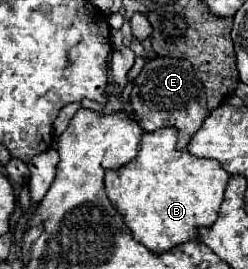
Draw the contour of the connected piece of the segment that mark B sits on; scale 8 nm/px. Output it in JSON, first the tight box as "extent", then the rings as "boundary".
{"extent":[105,128,229,252],"boundary":[[[159,128],[155,132],[143,134],[141,150],[137,156],[129,164],[105,172],[105,188],[109,198],[115,202],[117,210],[121,210],[137,242],[149,246],[153,252],[165,252],[179,242],[193,240],[197,238],[199,226],[211,226],[217,220],[227,180],[229,172],[223,170],[217,160],[199,158],[187,150],[177,150],[177,128]]]}

